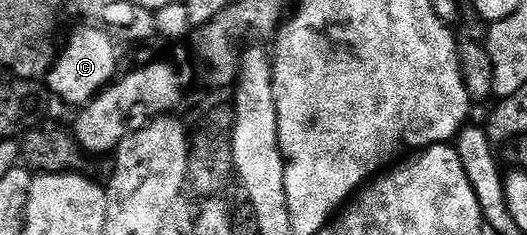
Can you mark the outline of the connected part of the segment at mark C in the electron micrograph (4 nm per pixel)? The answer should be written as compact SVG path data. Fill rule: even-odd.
M80 26L68 40L64 49L59 49L58 55L52 61L46 81L47 91L65 100L68 104L83 106L89 100L100 95L109 84L113 83L116 72L116 48L112 45L113 37L99 26ZM116 72L116 73L115 73ZM113 75L113 76L112 76Z

